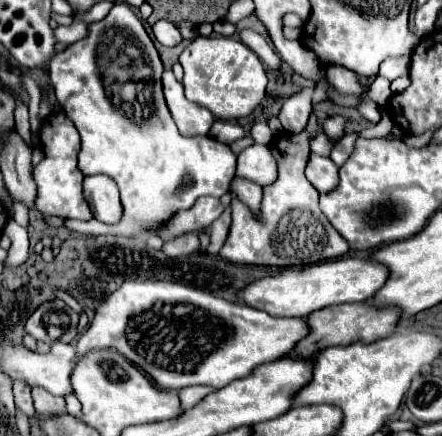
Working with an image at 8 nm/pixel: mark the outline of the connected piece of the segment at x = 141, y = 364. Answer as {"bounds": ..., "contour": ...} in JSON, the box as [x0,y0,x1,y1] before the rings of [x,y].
{"bounds":[76,280,308,390],"contour":[[[130,280],[100,302],[90,326],[78,338],[76,354],[82,356],[88,350],[98,348],[98,344],[102,344],[104,348],[114,348],[122,356],[126,356],[132,364],[144,370],[162,390],[180,390],[186,386],[222,388],[230,380],[250,374],[258,364],[282,358],[306,334],[308,324],[304,318],[274,318],[264,310],[256,310],[236,302],[226,302],[208,292],[174,282]]]}

